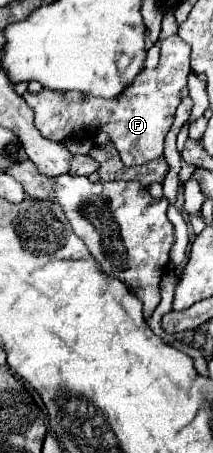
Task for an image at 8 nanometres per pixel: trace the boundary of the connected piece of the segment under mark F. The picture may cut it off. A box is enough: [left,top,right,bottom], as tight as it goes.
[22,35,190,165]

